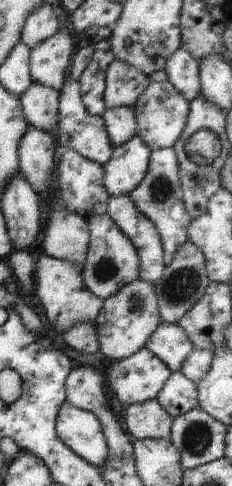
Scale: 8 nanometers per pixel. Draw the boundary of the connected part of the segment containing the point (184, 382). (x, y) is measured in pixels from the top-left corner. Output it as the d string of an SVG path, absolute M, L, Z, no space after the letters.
M181 371L172 373L156 399L171 418L177 418L199 407L196 383Z

